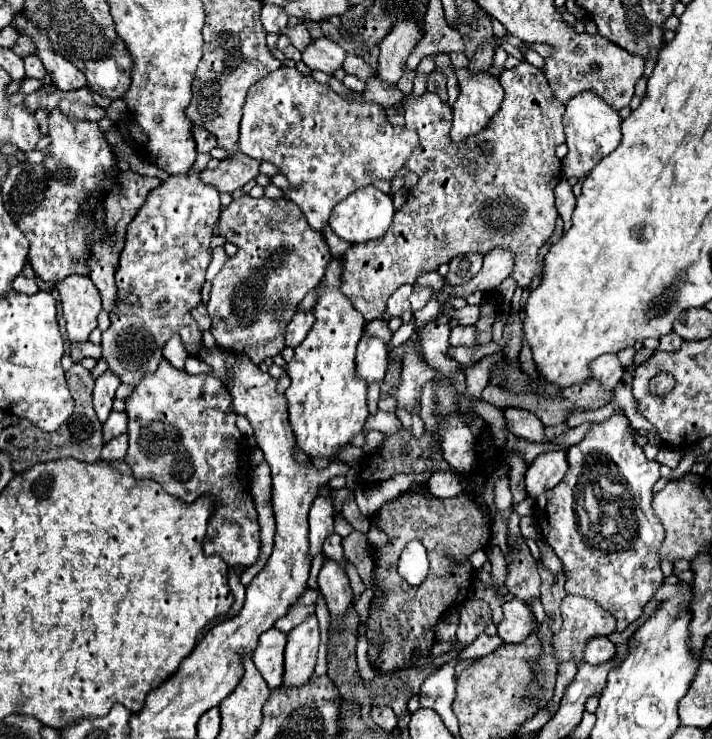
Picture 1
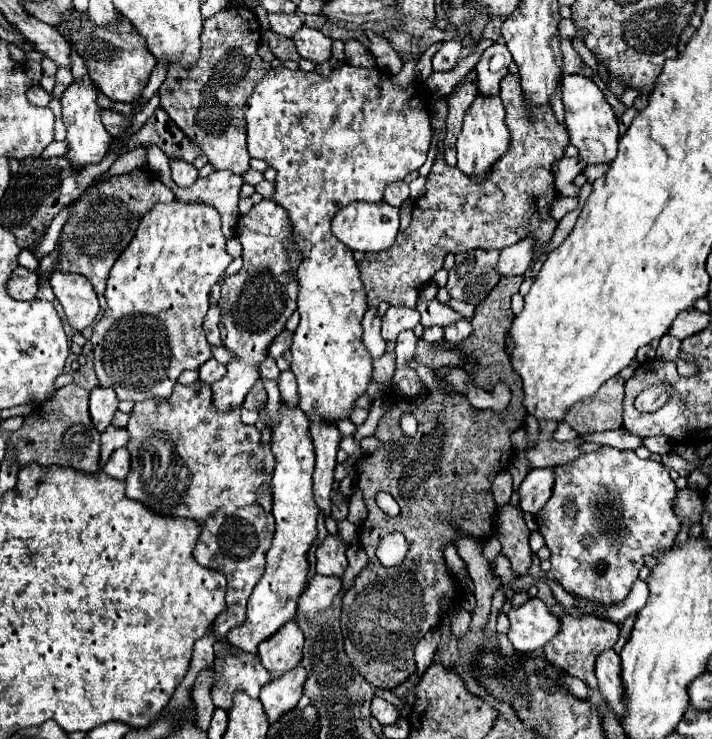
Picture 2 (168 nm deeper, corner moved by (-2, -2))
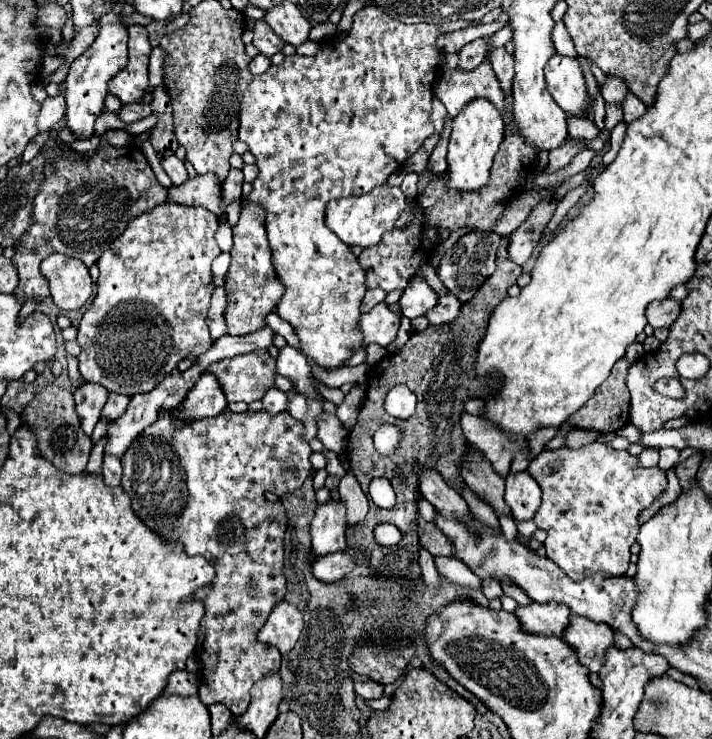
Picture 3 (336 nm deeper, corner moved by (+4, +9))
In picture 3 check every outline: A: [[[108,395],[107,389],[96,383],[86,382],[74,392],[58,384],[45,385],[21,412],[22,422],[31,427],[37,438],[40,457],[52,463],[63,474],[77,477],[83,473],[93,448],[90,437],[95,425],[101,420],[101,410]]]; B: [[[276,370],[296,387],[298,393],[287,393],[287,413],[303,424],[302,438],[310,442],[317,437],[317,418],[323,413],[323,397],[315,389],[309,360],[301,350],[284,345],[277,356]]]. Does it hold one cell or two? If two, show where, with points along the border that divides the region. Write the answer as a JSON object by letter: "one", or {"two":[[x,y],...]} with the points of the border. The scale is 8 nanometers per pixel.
{"A":{"two":[[73,392],[72,400],[79,420],[79,426],[89,437]]},"B":{"two":[[298,393],[306,399],[307,404],[303,424]]}}

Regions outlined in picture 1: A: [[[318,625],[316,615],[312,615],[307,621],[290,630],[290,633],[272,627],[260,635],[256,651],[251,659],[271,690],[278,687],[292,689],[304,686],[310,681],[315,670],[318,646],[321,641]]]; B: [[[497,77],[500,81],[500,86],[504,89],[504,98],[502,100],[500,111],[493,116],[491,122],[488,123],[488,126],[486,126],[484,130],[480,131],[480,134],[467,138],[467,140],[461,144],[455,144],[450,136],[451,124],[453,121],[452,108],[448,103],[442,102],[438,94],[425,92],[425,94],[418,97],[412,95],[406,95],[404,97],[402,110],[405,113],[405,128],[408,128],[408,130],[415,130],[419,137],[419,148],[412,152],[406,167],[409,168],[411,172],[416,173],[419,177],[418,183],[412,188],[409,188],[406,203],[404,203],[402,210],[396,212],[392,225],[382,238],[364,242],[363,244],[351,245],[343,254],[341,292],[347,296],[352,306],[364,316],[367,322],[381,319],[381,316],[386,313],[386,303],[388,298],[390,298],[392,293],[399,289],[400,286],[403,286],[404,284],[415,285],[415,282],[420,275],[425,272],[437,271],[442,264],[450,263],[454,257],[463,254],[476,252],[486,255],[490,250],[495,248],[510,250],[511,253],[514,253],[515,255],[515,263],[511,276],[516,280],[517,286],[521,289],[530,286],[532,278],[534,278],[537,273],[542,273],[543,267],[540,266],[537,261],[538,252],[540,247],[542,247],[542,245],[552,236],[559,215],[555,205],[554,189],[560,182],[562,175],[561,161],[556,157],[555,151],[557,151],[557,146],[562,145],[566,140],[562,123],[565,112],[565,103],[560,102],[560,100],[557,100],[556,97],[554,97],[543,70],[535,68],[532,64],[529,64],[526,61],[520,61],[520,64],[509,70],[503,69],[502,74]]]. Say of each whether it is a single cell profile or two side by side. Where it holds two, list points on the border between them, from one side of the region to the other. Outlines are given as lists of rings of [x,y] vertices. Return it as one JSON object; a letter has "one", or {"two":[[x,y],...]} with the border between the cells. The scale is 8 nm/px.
{"A":{"two":[[288,633],[283,653],[281,686]]},"B":"one"}

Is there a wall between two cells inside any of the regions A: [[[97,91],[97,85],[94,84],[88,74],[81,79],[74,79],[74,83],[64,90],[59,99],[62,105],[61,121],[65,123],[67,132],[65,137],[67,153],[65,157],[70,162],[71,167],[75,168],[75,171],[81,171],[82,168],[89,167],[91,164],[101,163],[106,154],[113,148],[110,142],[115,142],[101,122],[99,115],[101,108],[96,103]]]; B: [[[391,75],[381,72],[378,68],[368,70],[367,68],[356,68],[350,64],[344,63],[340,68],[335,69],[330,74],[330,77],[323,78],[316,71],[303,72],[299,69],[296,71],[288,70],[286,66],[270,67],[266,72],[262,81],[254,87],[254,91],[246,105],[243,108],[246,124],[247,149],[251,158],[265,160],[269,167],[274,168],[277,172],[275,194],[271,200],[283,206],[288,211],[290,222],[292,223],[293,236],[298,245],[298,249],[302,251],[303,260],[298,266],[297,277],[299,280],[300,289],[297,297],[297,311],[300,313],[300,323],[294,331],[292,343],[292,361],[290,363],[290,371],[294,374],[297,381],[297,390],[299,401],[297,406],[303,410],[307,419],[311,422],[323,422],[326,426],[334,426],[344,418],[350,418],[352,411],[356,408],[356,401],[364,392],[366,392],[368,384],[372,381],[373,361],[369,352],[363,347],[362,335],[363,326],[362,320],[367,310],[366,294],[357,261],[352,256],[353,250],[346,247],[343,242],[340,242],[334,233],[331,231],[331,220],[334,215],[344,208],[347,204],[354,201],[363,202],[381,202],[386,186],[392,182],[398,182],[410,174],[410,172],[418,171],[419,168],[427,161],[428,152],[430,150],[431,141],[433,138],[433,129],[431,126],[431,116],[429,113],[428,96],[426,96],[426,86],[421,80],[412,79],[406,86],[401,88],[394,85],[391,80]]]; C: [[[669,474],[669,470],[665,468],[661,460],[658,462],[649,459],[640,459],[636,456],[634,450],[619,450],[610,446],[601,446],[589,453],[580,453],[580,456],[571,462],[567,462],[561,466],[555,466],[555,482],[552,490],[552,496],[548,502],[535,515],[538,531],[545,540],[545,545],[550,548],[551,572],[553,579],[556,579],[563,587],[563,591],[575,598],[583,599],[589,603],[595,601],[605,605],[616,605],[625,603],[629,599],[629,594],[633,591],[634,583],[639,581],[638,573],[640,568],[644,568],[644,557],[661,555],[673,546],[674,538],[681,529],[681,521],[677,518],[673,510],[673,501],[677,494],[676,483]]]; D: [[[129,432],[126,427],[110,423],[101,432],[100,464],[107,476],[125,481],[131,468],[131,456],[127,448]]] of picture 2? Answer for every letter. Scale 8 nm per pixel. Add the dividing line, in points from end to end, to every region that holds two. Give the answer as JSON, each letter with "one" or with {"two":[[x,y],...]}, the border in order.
{"A":"one","B":"one","C":"one","D":{"two":[[126,446],[118,447],[101,465]]}}

